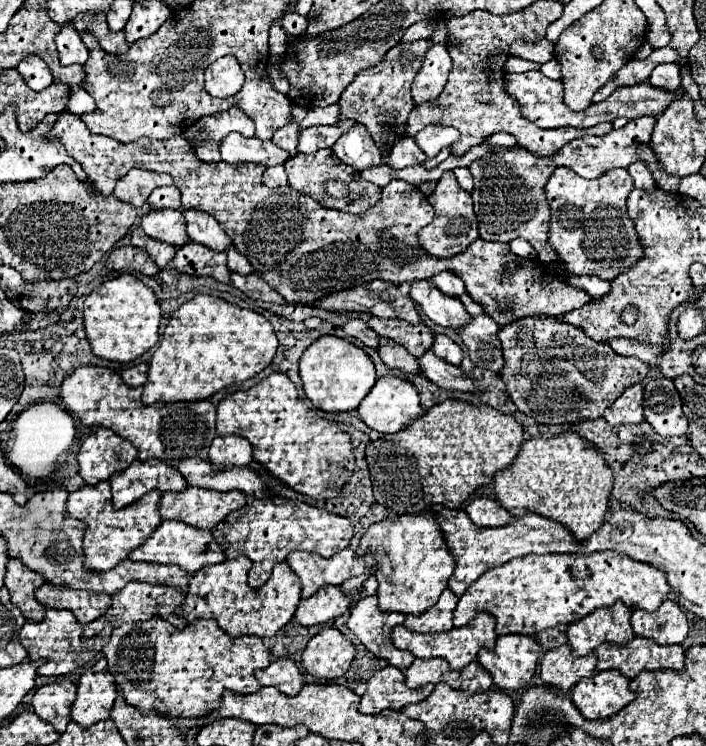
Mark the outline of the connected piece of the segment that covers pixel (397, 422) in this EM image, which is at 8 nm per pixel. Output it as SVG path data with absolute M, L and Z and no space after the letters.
M394 375L380 377L376 381L376 385L372 387L372 391L368 393L368 397L360 403L358 415L360 415L360 419L370 429L374 429L374 431L378 431L382 435L386 435L386 433L398 433L398 431L410 427L420 417L420 397L418 397L418 391L406 379L398 379Z

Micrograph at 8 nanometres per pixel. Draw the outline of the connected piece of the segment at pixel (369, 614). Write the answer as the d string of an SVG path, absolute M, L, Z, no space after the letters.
M366 597L350 609L348 629L354 633L362 645L380 659L386 659L398 669L408 669L414 661L414 655L400 651L390 641L390 631L404 621L402 613L384 613L378 609L376 597Z

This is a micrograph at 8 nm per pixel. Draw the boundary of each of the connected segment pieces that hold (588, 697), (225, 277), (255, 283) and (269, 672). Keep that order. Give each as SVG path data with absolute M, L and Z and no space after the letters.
M602 671L582 679L572 689L572 699L586 719L608 719L634 699L628 683L620 671Z
M186 243L186 247L178 247L174 267L188 275L204 275L214 277L220 283L230 283L226 253L206 251L206 247L198 247L198 243Z
M232 273L232 285L242 291L246 297L250 299L258 299L258 301L266 301L266 303L276 303L276 305L284 305L284 297L278 295L272 287L268 287L268 283L264 279L260 279L258 275L238 275Z
M278 659L278 661L270 663L270 667L256 671L256 679L264 687L276 687L280 693L284 693L288 697L298 695L304 685L302 673L292 659Z

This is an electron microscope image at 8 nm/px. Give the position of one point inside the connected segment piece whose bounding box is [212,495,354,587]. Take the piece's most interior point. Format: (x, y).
(266, 530)

